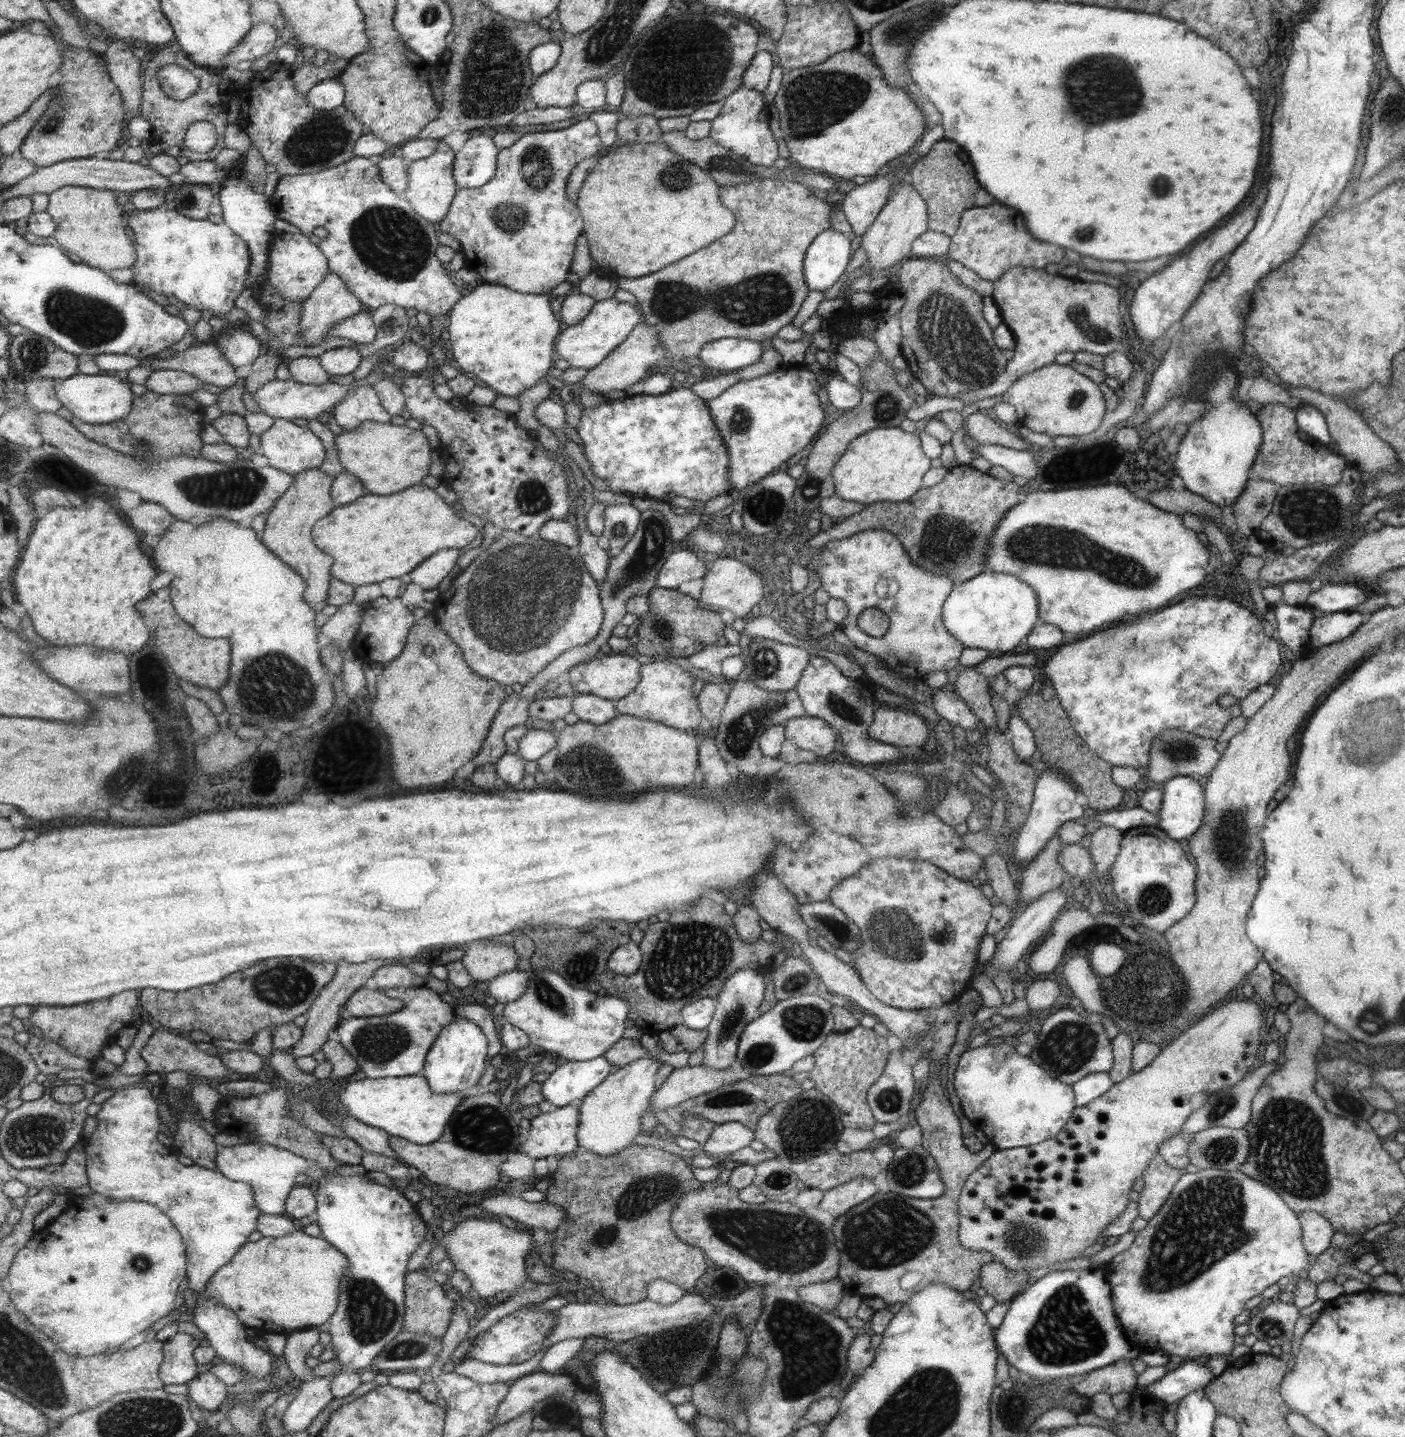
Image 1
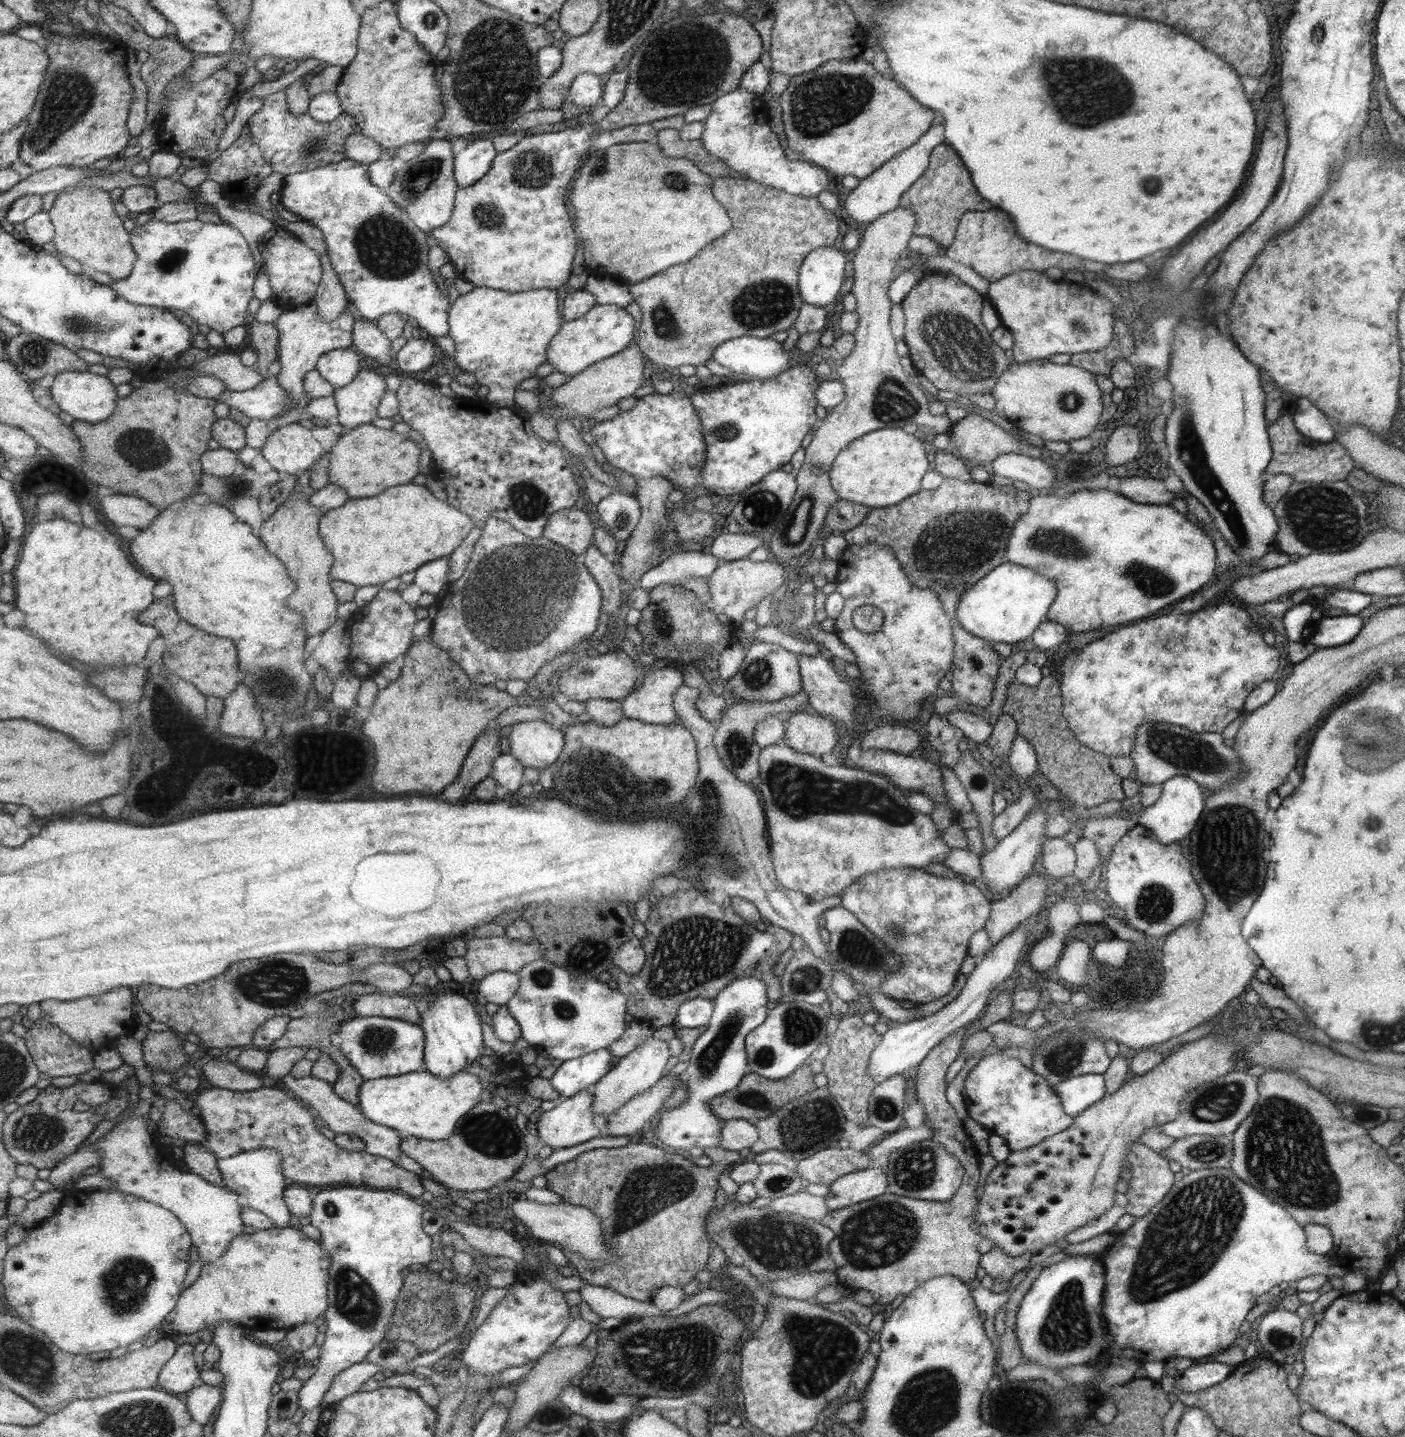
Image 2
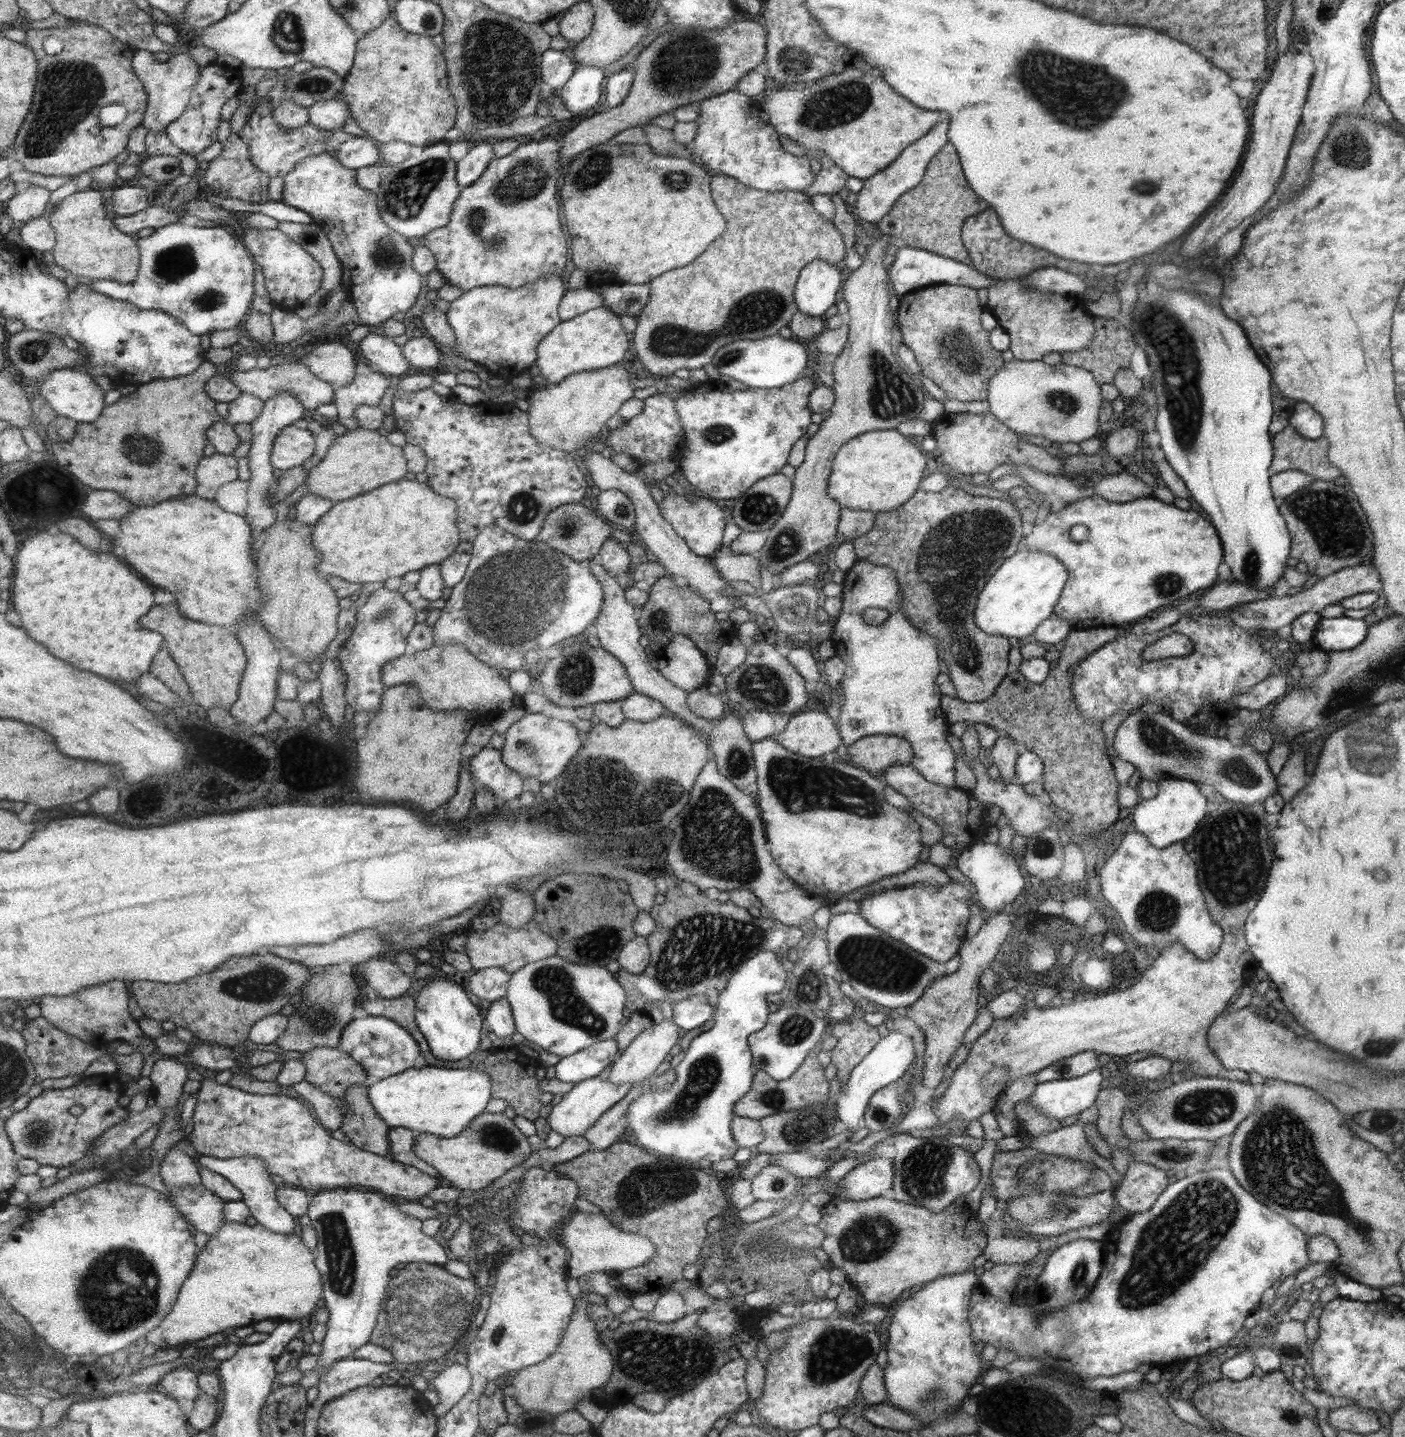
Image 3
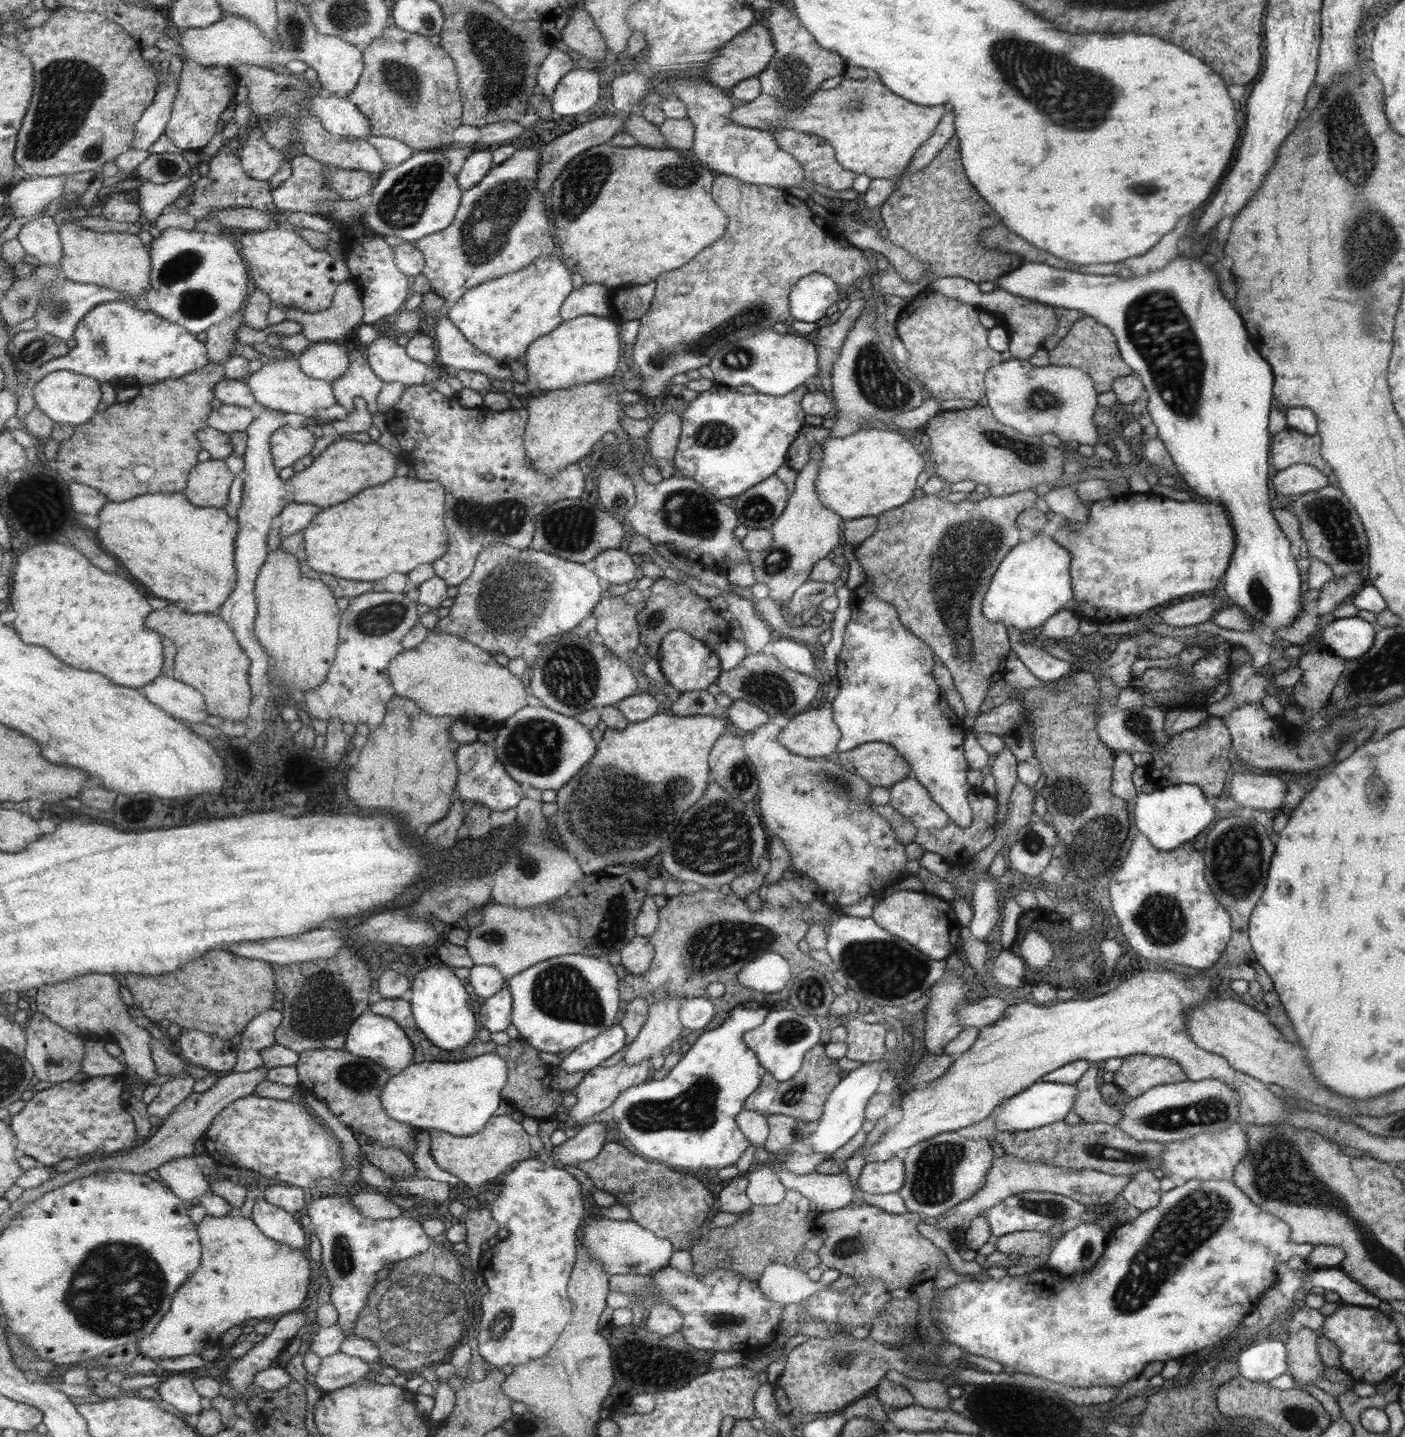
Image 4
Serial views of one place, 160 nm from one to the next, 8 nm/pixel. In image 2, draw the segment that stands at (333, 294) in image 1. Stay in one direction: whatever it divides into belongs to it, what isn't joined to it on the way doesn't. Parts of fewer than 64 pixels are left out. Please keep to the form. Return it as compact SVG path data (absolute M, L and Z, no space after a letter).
M313 301L284 311L276 325L280 332L281 358L279 361L282 366L281 375L277 377L278 383L283 389L288 390L288 393L292 396L292 406L286 410L283 416L278 416L277 419L284 420L288 425L297 423L299 419L306 417L309 397L306 394L304 382L306 375L317 369L319 359L333 350L353 348L356 320L349 310L345 310L335 320L324 321L317 312L317 304Z

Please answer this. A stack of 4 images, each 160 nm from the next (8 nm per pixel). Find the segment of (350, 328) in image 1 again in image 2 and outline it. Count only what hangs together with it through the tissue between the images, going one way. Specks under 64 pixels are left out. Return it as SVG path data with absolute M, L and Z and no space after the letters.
M360 318L356 321L353 335L354 348L371 357L381 366L389 366L391 359L391 339L379 327L376 321Z

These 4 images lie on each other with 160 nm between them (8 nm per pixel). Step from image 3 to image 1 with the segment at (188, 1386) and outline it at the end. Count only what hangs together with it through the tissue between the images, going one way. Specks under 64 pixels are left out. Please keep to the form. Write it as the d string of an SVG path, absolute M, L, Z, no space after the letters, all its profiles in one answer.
M177 1334L165 1342L160 1375L166 1385L188 1384L200 1374L203 1368L194 1357L194 1352L201 1347L199 1342L189 1334Z

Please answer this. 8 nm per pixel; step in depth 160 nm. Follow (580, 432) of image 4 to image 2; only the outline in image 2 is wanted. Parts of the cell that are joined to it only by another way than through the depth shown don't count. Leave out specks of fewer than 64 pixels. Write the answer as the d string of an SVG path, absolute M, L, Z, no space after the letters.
M633 341L629 348L623 349L619 354L606 359L597 362L596 365L589 367L585 372L577 374L567 383L554 389L549 397L549 407L532 416L532 425L541 438L549 442L557 442L558 430L556 424L559 419L565 417L582 424L595 410L617 406L619 401L633 397L633 394L643 386L647 356L641 350L637 341Z

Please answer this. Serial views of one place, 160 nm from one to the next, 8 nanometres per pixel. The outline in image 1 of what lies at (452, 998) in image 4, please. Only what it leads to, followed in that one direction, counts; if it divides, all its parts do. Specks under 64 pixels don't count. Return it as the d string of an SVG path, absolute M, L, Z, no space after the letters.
M456 1014L454 1021L441 1031L437 1042L430 1050L424 1068L424 1077L428 1079L437 1094L477 1092L479 1082L487 1068L487 1058L490 1057L489 1043L487 1035L480 1026Z

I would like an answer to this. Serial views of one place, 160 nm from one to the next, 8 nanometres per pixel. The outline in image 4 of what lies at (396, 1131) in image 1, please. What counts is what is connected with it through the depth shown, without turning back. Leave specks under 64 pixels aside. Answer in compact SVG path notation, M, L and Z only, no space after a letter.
M485 1054L467 1062L413 1062L389 1079L383 1092L384 1109L397 1122L406 1122L426 1131L473 1136L487 1126L505 1100L502 1090L508 1078L507 1062L497 1054Z

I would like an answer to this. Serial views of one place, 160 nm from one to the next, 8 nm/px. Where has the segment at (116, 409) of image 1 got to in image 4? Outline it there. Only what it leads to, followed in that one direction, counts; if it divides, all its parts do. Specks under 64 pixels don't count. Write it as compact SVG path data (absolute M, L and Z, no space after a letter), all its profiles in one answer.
M69 370L51 372L36 385L33 385L33 392L36 404L40 406L41 410L47 416L50 416L54 422L67 423L73 427L89 422L98 413L97 406L102 401L101 381L95 378L89 378L89 376L75 374L75 372L69 372Z

